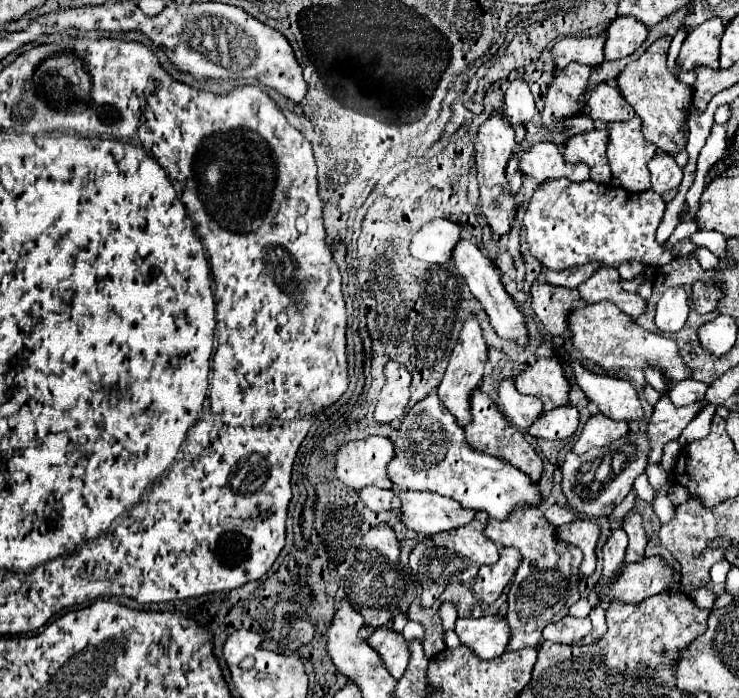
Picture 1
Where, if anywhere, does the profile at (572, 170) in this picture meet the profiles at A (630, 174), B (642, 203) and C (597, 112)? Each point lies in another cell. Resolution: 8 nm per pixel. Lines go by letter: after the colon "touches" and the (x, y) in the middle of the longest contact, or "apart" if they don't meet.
A: apart
B: touches (565, 177)
C: apart

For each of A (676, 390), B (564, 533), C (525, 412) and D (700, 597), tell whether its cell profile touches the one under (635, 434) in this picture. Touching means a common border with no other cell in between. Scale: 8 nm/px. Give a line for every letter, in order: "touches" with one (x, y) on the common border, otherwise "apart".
A: apart
B: touches (586, 518)
C: apart
D: apart

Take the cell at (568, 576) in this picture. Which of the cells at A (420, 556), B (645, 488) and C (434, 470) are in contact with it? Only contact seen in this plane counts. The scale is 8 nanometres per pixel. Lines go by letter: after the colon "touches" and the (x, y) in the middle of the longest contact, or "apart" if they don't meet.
A: touches (489, 537)
B: apart
C: touches (513, 512)

